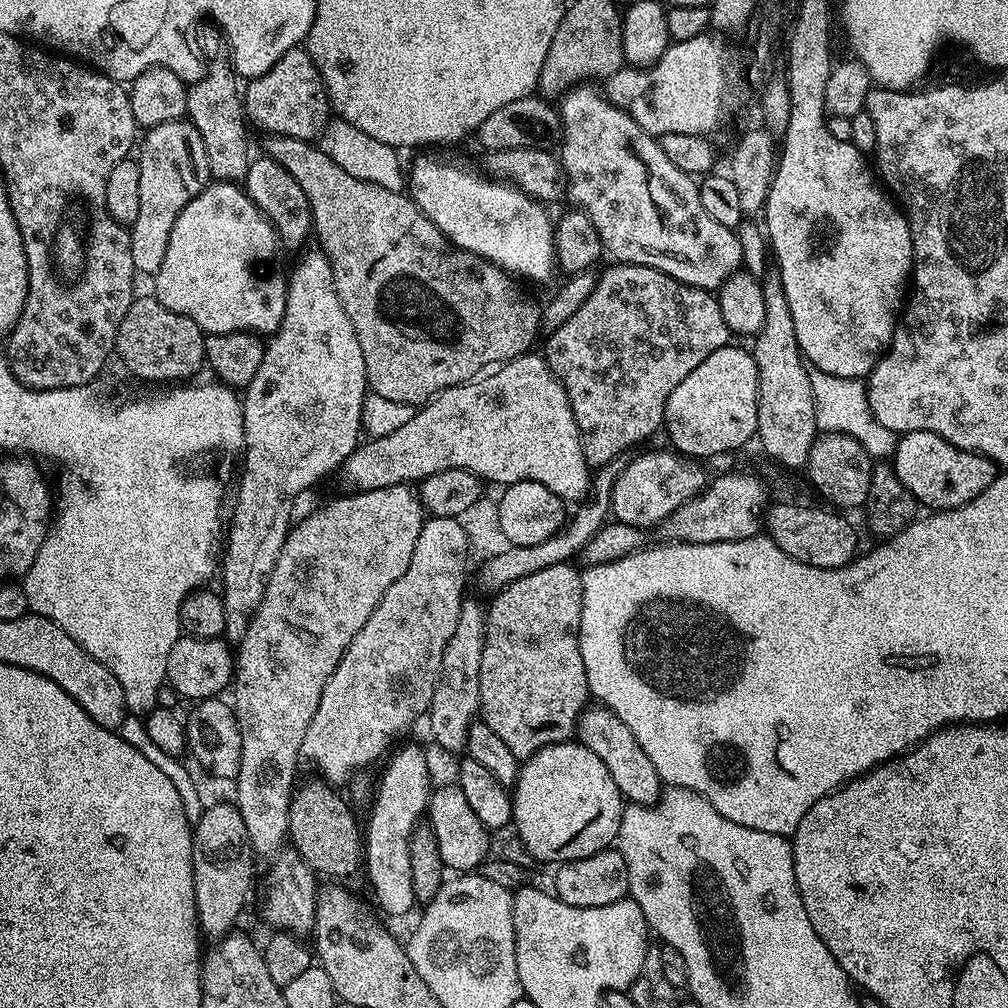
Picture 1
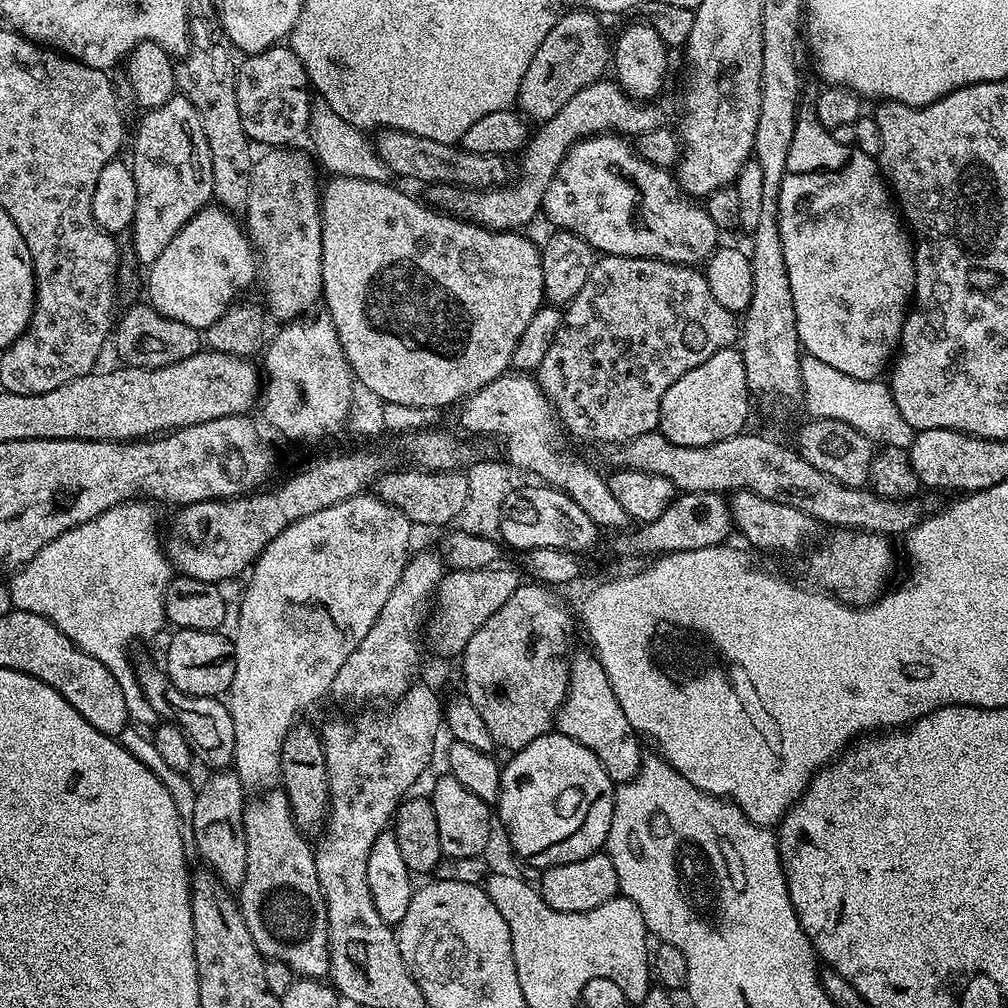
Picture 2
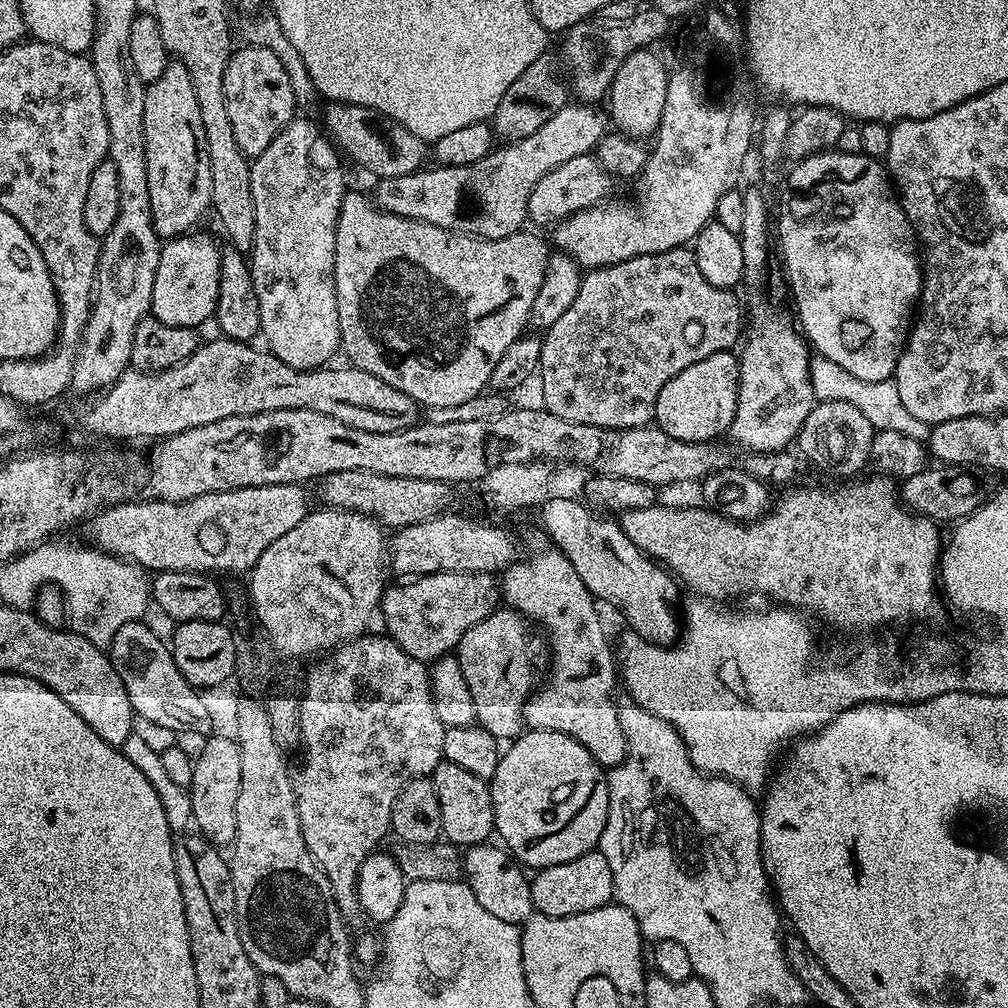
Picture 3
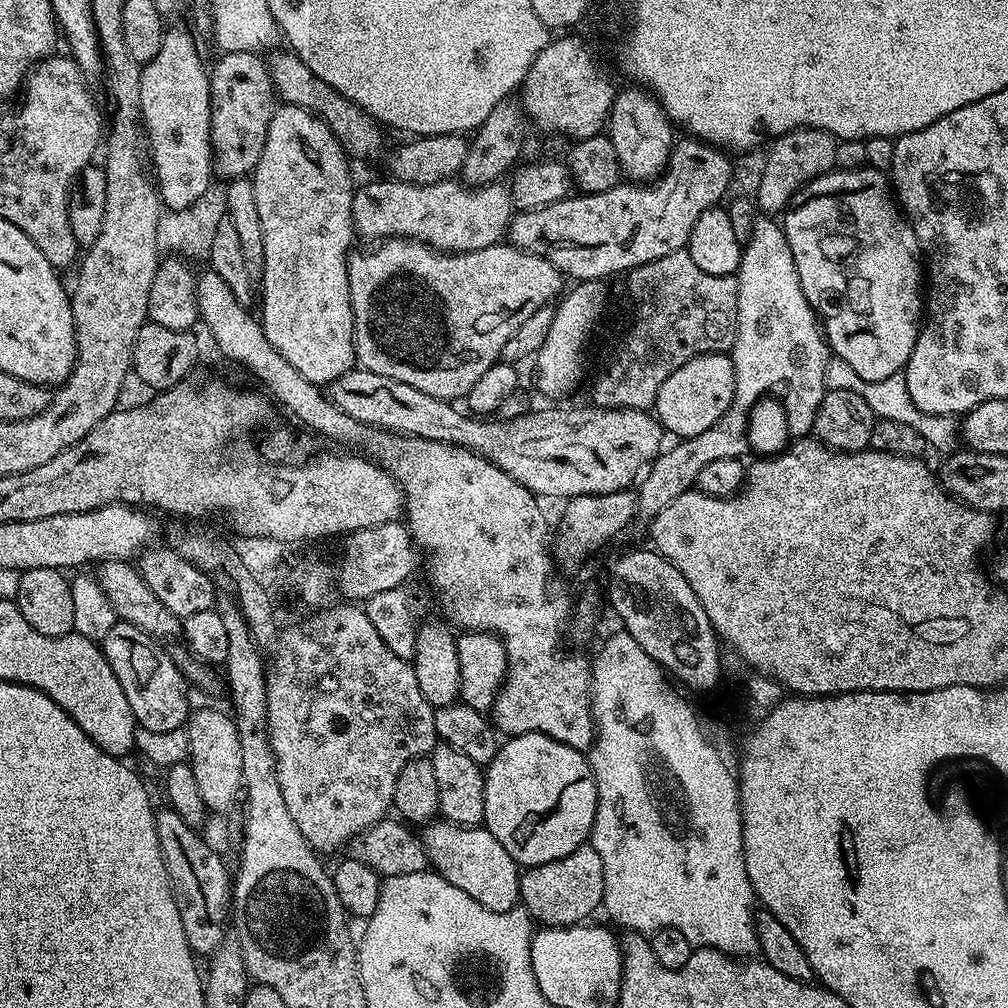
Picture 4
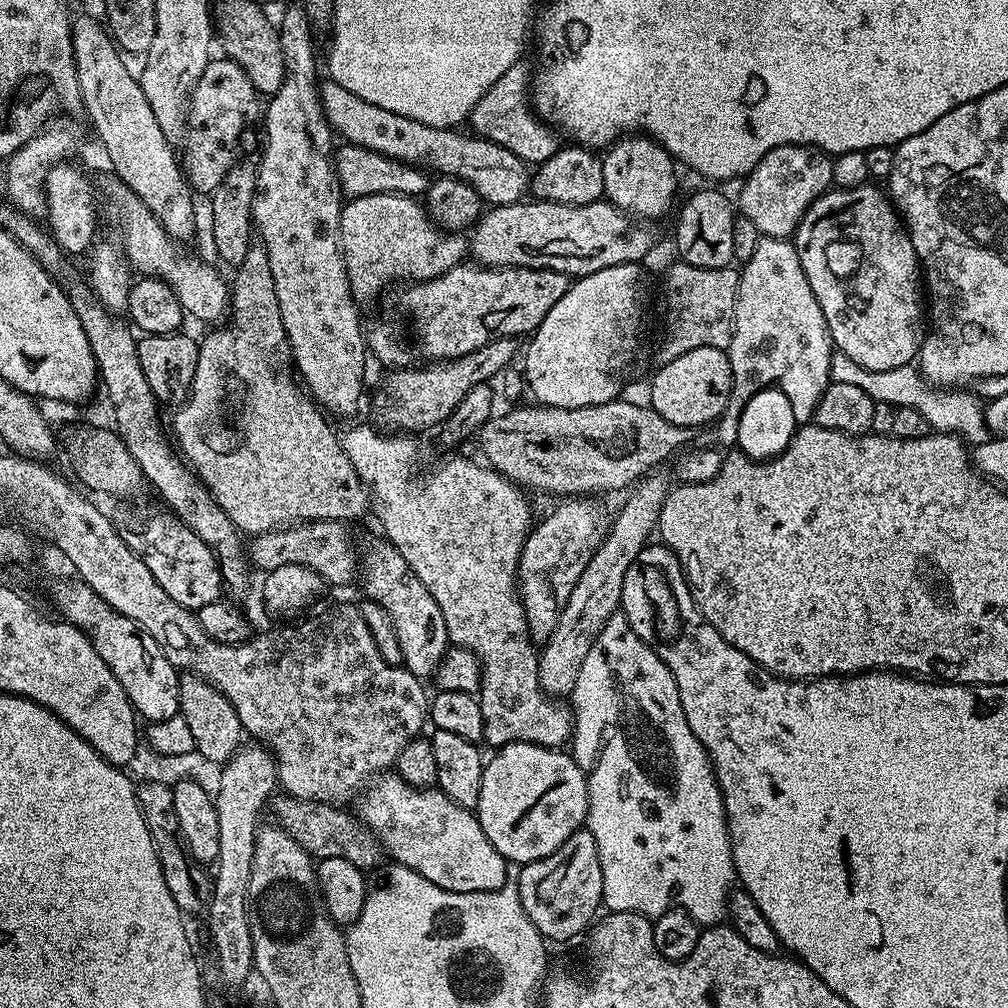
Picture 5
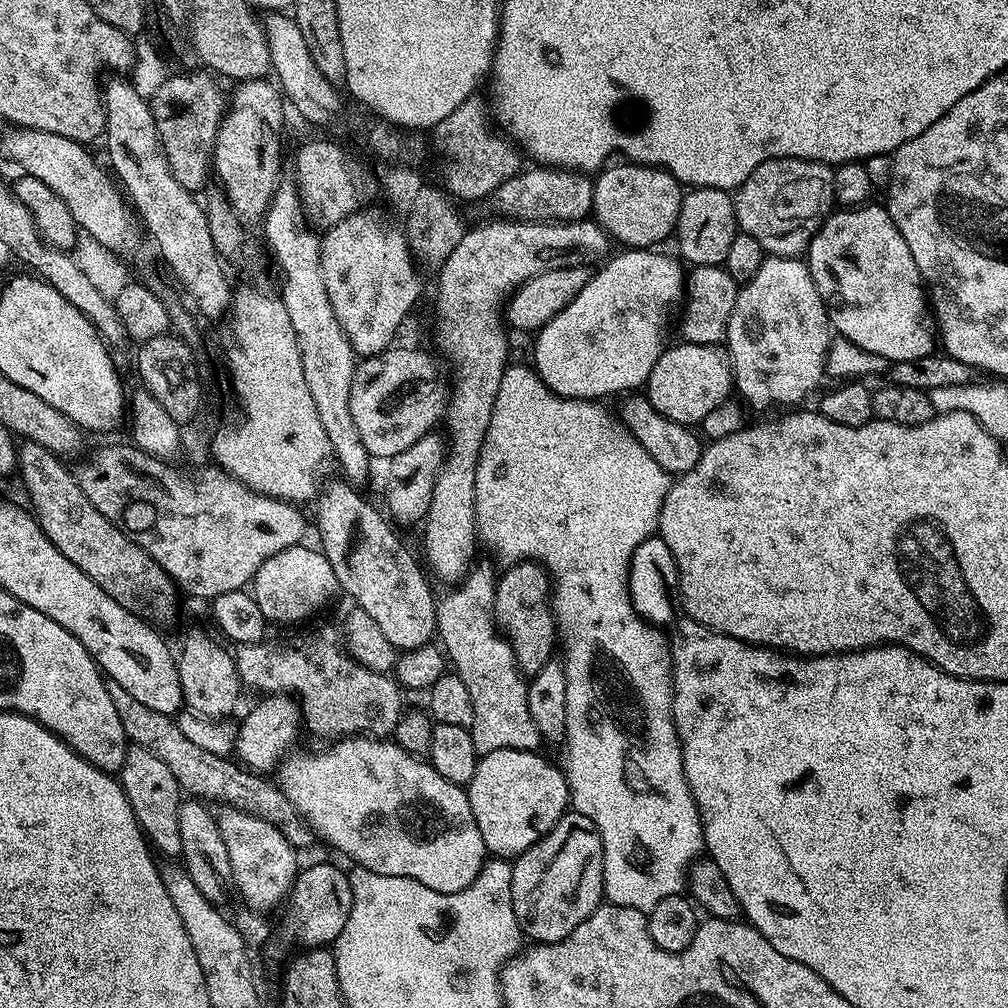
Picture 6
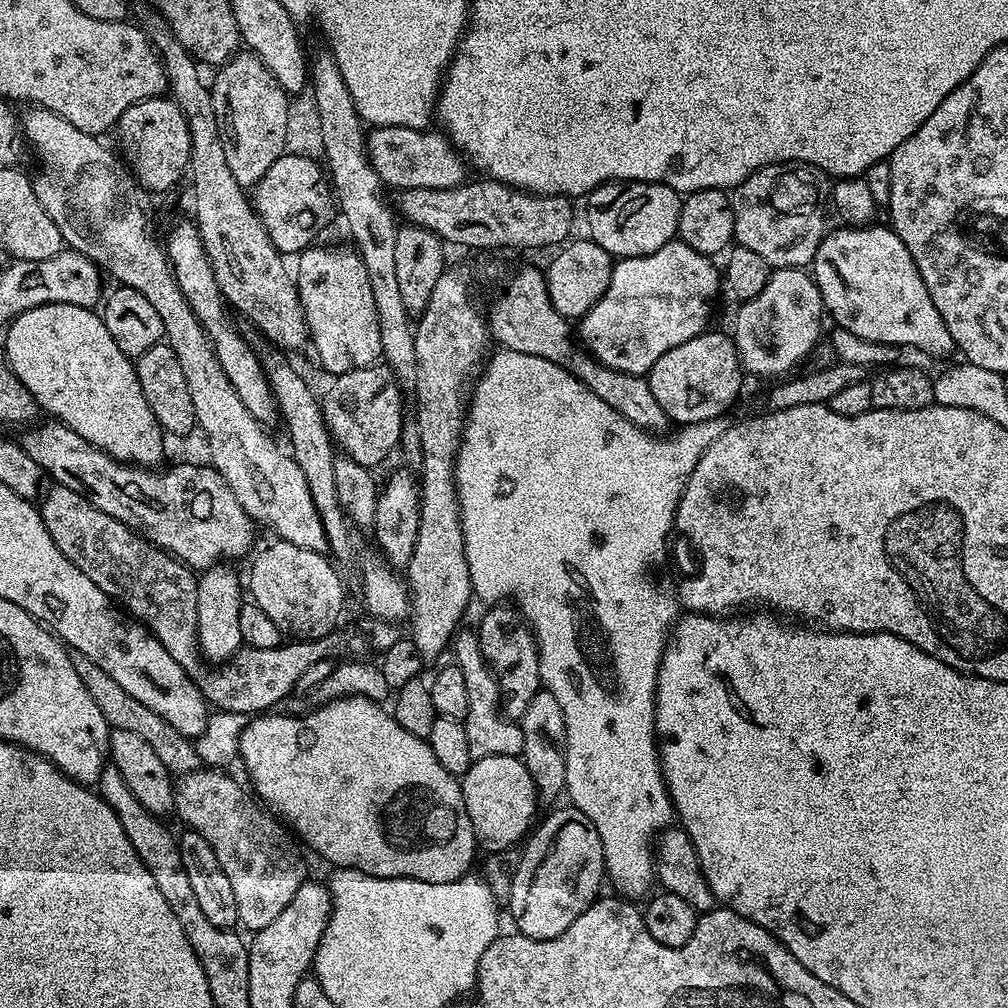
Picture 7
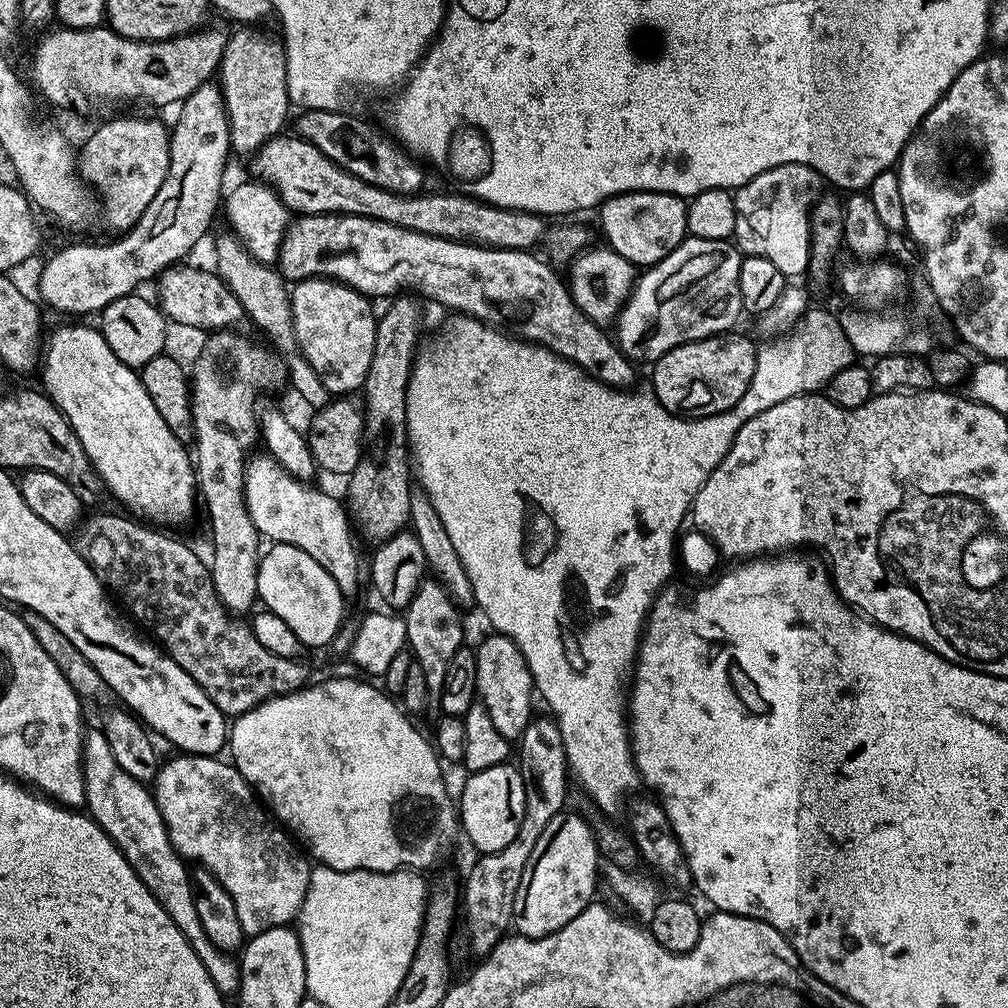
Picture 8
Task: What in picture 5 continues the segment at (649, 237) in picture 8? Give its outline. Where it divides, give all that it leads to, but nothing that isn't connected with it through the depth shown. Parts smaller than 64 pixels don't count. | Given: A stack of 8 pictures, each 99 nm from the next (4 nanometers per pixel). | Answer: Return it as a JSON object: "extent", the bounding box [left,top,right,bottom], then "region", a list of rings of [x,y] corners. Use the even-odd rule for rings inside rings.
{"extent":[602,134,677,222],"region":[[[632,134],[617,140],[602,159],[604,194],[609,204],[642,222],[660,220],[671,210],[676,200],[677,165],[658,141],[644,134]]]}

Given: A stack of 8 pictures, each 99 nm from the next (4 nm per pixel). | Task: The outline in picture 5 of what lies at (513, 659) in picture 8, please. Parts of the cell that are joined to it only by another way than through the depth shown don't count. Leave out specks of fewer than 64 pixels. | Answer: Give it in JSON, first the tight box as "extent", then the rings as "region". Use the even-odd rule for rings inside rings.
{"extent":[518,498,610,646],"region":[[[572,498],[567,502],[560,502],[556,509],[537,523],[531,529],[522,546],[520,555],[520,571],[518,573],[518,591],[520,601],[526,614],[528,632],[537,645],[543,646],[550,638],[554,626],[558,626],[558,614],[564,607],[566,598],[574,591],[574,585],[578,583],[578,578],[582,578],[582,570],[590,562],[590,558],[599,550],[600,543],[604,541],[610,527],[609,517],[604,517],[604,512],[595,504],[592,498]]]}

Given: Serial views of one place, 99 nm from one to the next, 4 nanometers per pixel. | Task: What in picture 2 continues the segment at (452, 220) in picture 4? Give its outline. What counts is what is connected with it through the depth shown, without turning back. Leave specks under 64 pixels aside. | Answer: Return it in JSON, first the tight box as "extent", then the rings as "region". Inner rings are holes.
{"extent":[431,78,661,230],"region":[[[612,78],[595,80],[590,86],[578,90],[554,118],[543,121],[540,128],[531,133],[522,149],[520,160],[520,180],[513,179],[503,186],[493,186],[483,190],[461,190],[455,186],[436,186],[431,189],[435,203],[441,209],[451,210],[463,219],[479,224],[481,228],[493,230],[520,230],[544,207],[546,186],[554,178],[560,163],[579,140],[601,134],[623,134],[628,138],[639,137],[642,132],[661,127],[660,112],[652,102],[637,102]]]}

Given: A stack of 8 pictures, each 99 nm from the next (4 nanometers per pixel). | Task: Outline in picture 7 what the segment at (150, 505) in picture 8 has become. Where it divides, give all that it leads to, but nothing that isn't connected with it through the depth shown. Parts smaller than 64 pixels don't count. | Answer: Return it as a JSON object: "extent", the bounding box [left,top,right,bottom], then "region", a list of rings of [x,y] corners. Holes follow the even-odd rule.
{"extent":[2,304,165,466],"region":[[[43,304],[13,316],[6,331],[2,354],[8,359],[22,386],[30,390],[37,405],[43,411],[45,408],[49,417],[82,434],[86,442],[126,464],[156,466],[159,465],[156,463],[165,459],[165,431],[154,418],[142,394],[135,363],[125,352],[118,350],[118,342],[110,338],[110,330],[106,330],[103,315],[99,311],[73,304]]]}

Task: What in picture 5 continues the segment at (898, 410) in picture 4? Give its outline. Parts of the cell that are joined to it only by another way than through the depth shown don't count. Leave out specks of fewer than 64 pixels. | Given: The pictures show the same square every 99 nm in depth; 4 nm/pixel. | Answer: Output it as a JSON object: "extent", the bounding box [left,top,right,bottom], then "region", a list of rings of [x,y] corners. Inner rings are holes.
{"extent":[830,350,990,446],"region":[[[836,350],[830,358],[830,380],[833,384],[846,382],[850,386],[866,390],[866,394],[870,394],[870,398],[877,404],[901,404],[913,408],[918,414],[922,414],[922,418],[926,418],[933,433],[946,432],[959,436],[972,446],[990,439],[982,400],[980,404],[978,397],[964,392],[968,390],[941,390],[929,384],[912,364],[898,366],[894,370],[866,370],[866,366],[858,366],[854,358],[846,358],[846,354]]]}

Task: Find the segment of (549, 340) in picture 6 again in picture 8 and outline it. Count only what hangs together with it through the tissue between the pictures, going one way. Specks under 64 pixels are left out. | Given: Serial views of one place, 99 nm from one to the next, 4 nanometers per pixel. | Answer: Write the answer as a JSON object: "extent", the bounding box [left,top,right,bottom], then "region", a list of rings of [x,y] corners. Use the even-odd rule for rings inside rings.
{"extent":[614,236,742,362],"region":[[[688,236],[674,250],[670,250],[666,258],[645,267],[639,273],[628,299],[621,307],[620,315],[614,321],[614,339],[620,345],[620,351],[633,362],[655,362],[679,344],[718,336],[721,332],[735,329],[736,319],[742,316],[738,290],[741,259],[742,253],[735,243]]]}

